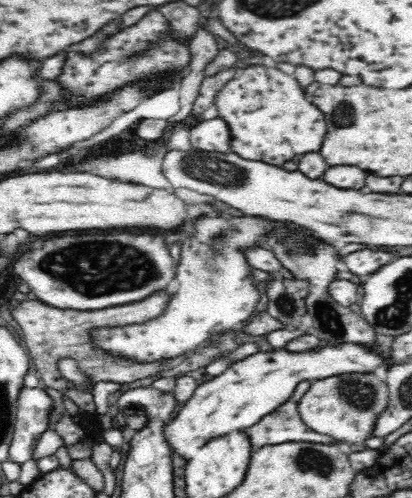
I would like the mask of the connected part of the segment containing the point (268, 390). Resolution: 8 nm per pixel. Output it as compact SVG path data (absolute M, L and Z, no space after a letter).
M327 344L296 353L286 348L258 351L232 364L220 376L197 386L178 416L166 425L165 437L173 452L188 460L214 436L244 431L258 424L264 416L278 410L292 397L302 382L312 384L330 376L350 375L352 372L366 374L380 366L384 367L384 362L386 358L380 356L374 348L364 348L360 344Z

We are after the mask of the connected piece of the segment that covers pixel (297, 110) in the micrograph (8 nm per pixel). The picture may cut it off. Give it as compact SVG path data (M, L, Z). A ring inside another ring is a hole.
M252 65L244 68L218 92L216 106L232 132L232 152L246 160L282 166L294 156L319 152L327 133L326 115L305 97L305 88L284 66L282 70Z

